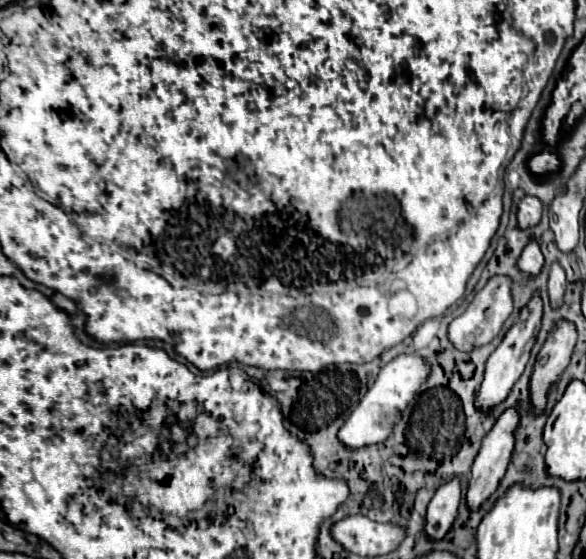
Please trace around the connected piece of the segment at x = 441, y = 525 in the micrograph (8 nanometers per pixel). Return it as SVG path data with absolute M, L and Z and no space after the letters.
M453 476L449 482L441 484L427 508L427 524L425 524L425 532L431 540L441 540L455 516L457 516L457 508L461 502L461 480L457 476Z

